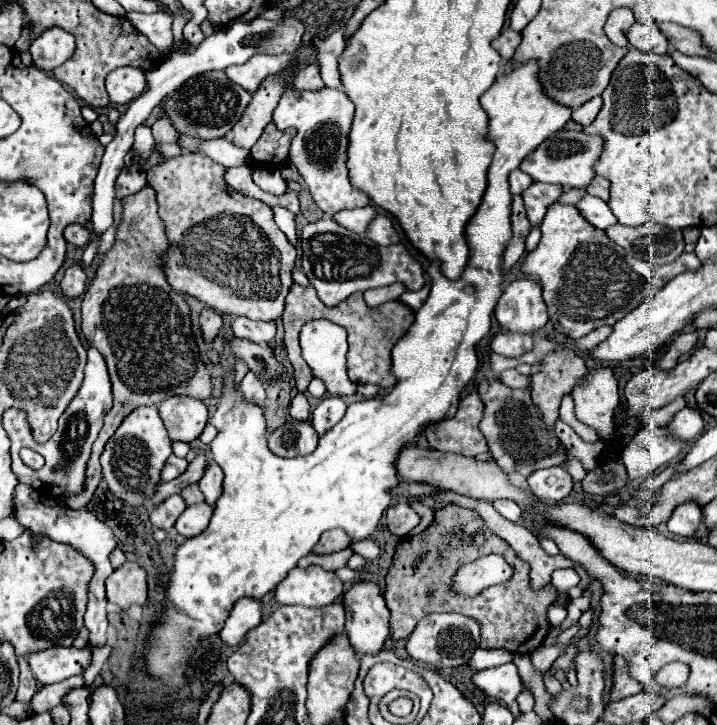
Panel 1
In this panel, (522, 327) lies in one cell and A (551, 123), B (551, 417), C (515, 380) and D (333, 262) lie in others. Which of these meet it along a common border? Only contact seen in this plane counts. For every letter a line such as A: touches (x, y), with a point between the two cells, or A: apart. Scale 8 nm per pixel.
A: touches (498, 300)
B: apart
C: apart
D: apart

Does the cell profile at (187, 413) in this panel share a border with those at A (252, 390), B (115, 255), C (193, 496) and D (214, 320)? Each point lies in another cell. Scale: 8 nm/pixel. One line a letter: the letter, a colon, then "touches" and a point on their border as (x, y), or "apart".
A: apart
B: touches (182, 395)
C: apart
D: apart

